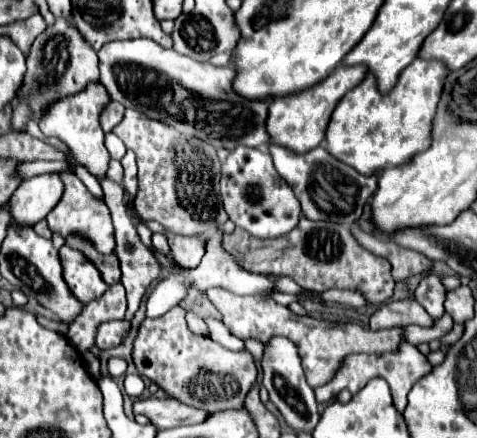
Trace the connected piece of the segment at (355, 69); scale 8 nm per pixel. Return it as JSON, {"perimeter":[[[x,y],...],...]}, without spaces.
{"perimeter":[[[339,65],[327,79],[319,81],[317,85],[305,91],[289,93],[289,97],[277,97],[277,101],[273,101],[269,107],[267,133],[275,143],[289,147],[295,153],[307,153],[309,149],[319,147],[325,139],[325,129],[335,105],[347,91],[359,85],[365,79],[365,75],[365,65]]]}

